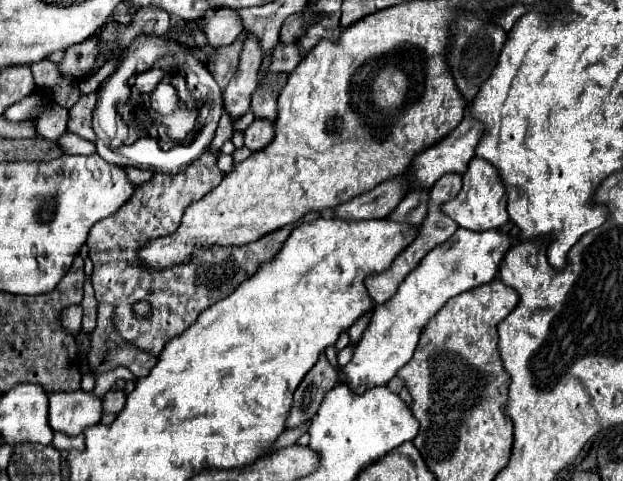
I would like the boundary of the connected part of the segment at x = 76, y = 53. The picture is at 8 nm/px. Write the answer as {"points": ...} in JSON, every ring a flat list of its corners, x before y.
{"points":[[88,38,78,46,70,46,66,50,62,62,58,64,58,72,62,76,70,76,76,80,84,80,98,66,98,38]]}

